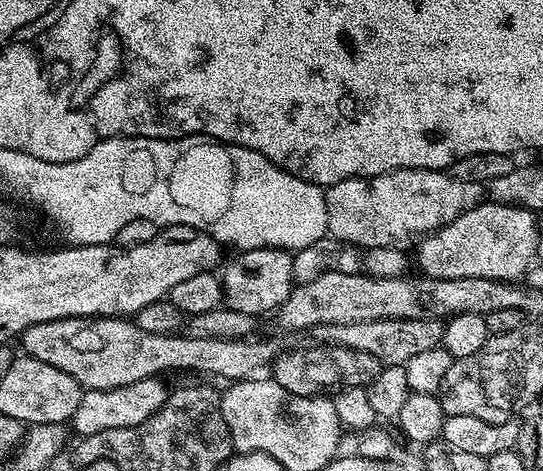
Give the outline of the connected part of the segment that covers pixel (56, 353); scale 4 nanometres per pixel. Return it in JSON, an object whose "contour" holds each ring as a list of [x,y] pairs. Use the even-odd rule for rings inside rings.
{"contour":[[[71,317],[43,321],[21,332],[19,342],[28,358],[63,369],[85,391],[119,389],[140,379],[160,376],[160,371],[199,371],[229,383],[264,378],[281,348],[273,341],[256,339],[195,339],[185,333],[147,333],[125,317]]]}

